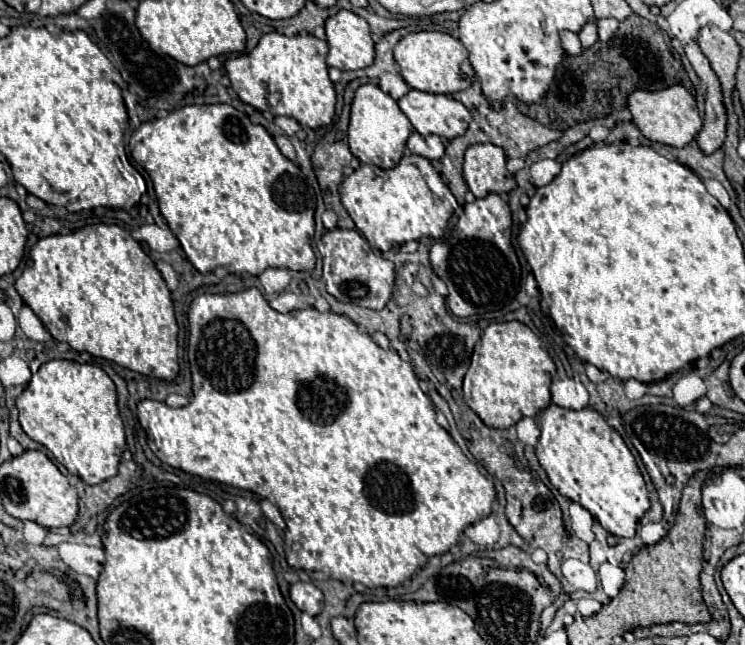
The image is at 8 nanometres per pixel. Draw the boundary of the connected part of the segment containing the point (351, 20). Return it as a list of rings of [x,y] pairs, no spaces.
[[[340,9],[336,15],[328,17],[326,37],[330,51],[326,55],[328,67],[346,69],[364,69],[374,61],[374,41],[370,37],[368,23],[354,15],[352,11]]]

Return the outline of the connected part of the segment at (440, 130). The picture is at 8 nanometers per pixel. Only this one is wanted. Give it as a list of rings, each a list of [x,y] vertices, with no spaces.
[[[410,89],[398,101],[398,107],[420,135],[438,135],[442,139],[462,135],[472,119],[468,109],[452,95],[424,93],[418,89]]]

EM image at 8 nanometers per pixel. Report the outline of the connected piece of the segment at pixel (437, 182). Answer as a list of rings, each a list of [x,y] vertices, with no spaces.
[[[404,155],[392,169],[380,169],[362,163],[340,185],[342,205],[356,223],[356,229],[368,239],[368,243],[380,251],[388,251],[406,241],[420,237],[442,237],[452,217],[452,205],[448,201],[448,187],[432,163],[422,155]]]

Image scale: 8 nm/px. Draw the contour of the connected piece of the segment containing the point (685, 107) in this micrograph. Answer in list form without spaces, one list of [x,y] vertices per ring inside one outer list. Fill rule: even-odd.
[[[680,83],[670,85],[666,89],[660,89],[660,91],[638,89],[638,91],[628,95],[626,103],[628,103],[628,109],[632,113],[632,123],[650,141],[666,143],[666,145],[672,145],[672,147],[684,147],[702,129],[702,119],[700,119],[698,109],[696,109],[696,99]]]

